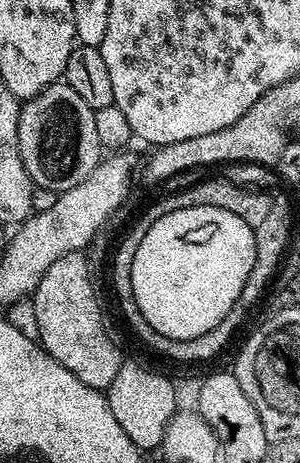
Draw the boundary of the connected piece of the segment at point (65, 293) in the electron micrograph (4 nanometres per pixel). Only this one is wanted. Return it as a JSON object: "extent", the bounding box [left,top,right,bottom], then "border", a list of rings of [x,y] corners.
{"extent":[32,252,123,391],"border":[[[84,252],[68,253],[63,259],[55,259],[51,267],[39,279],[39,287],[32,295],[35,307],[35,319],[39,323],[39,344],[46,349],[62,365],[75,375],[87,387],[98,391],[108,390],[111,379],[119,372],[123,360],[123,354],[117,350],[115,342],[109,338],[105,330],[105,317],[101,314],[101,305],[97,302],[97,289],[93,286],[93,277],[89,274],[89,261]]]}

